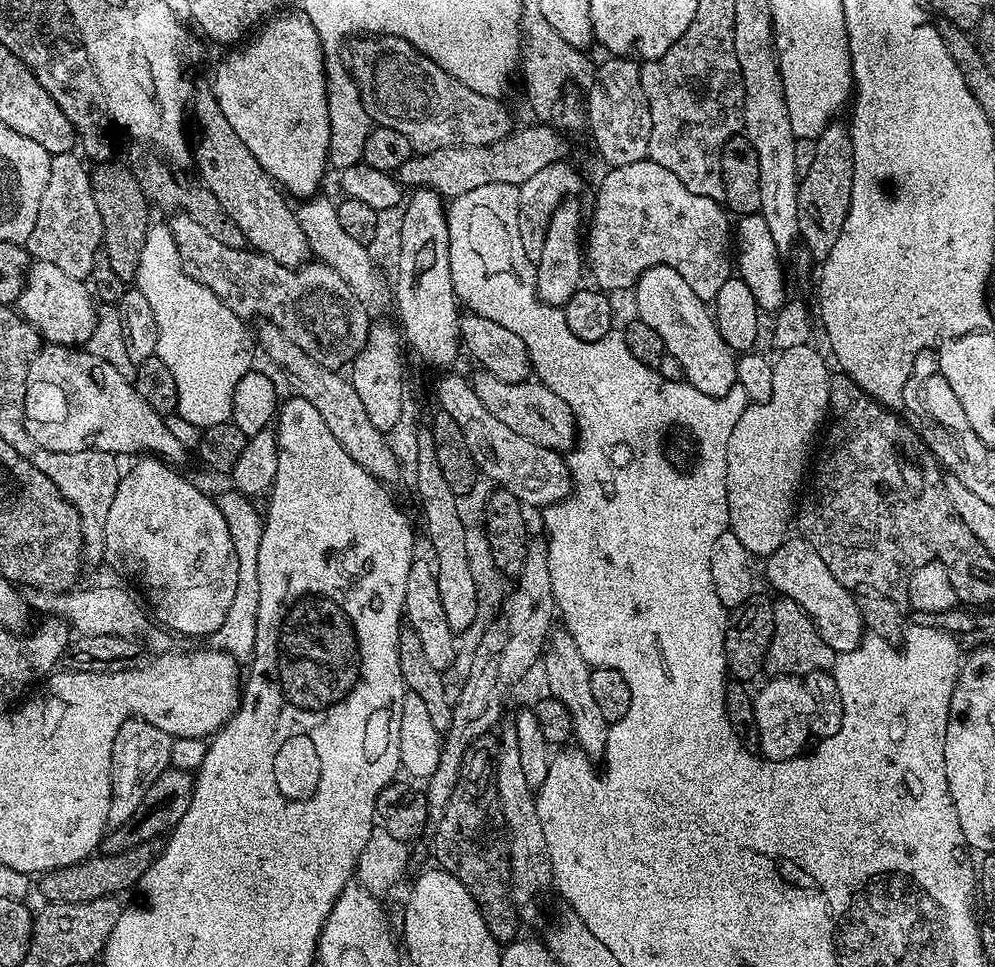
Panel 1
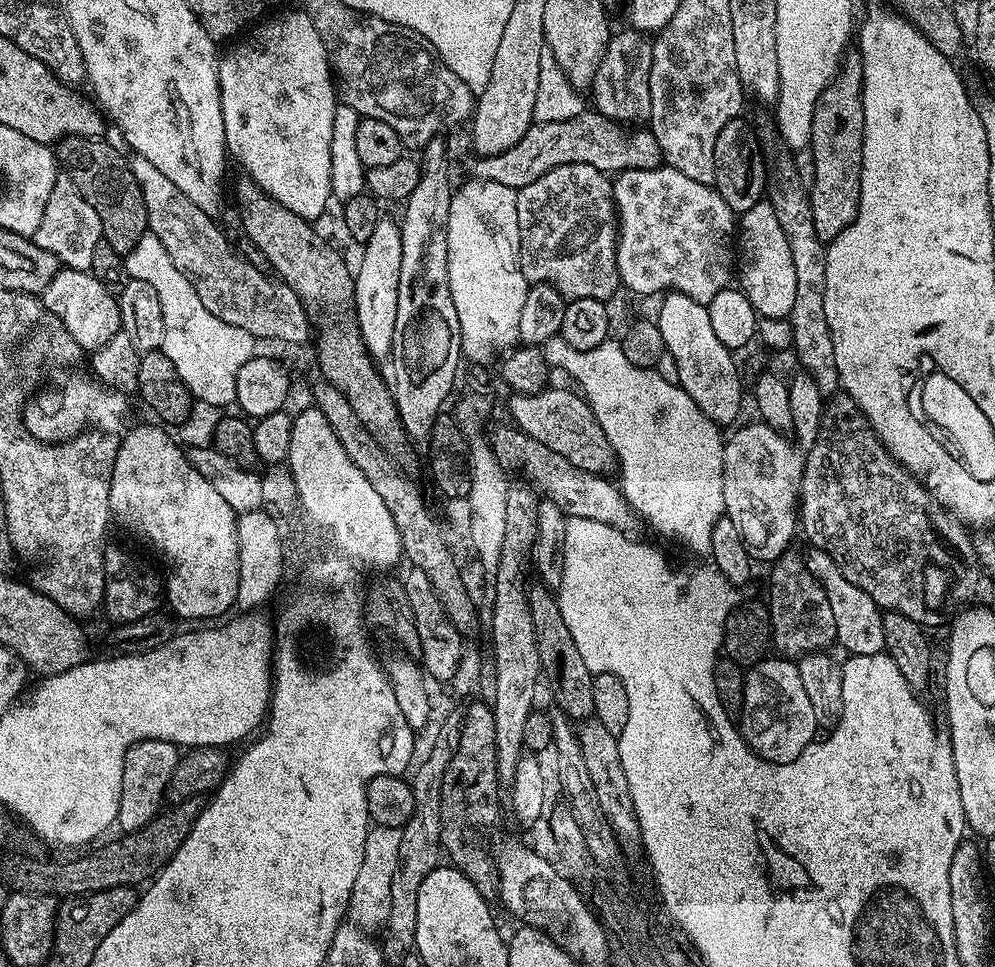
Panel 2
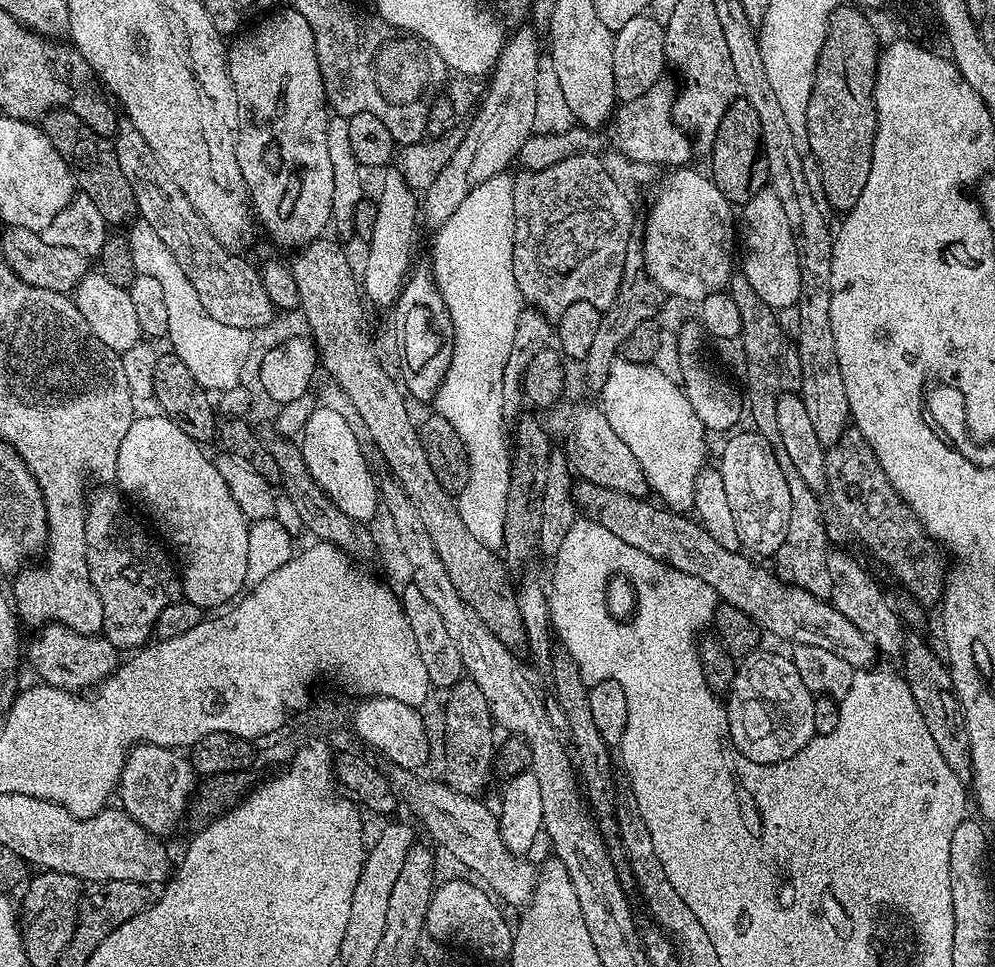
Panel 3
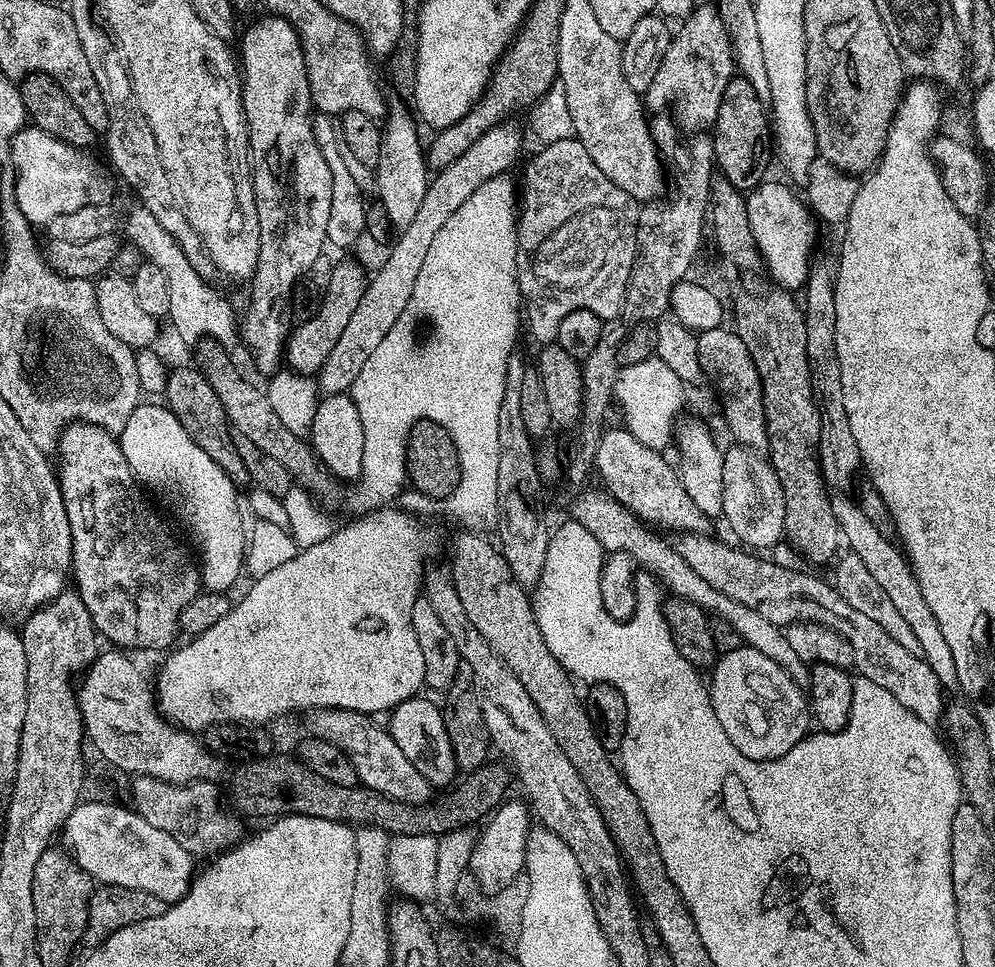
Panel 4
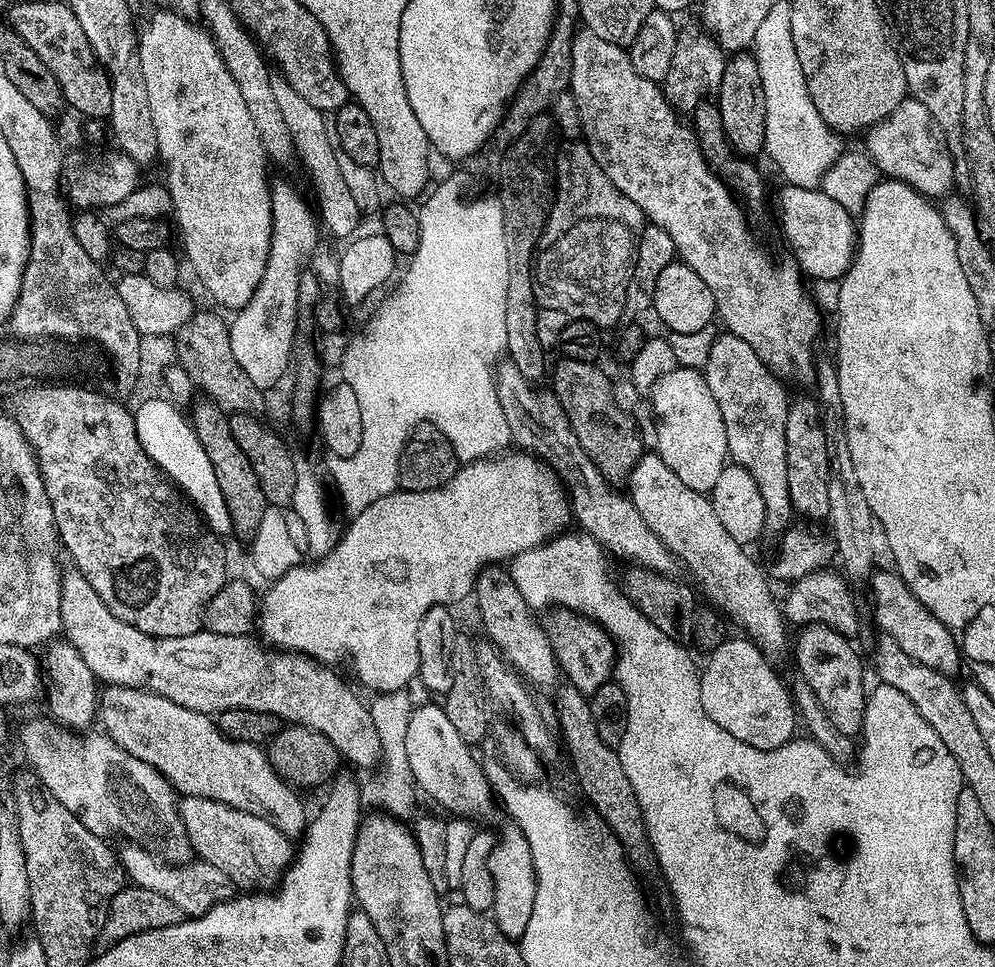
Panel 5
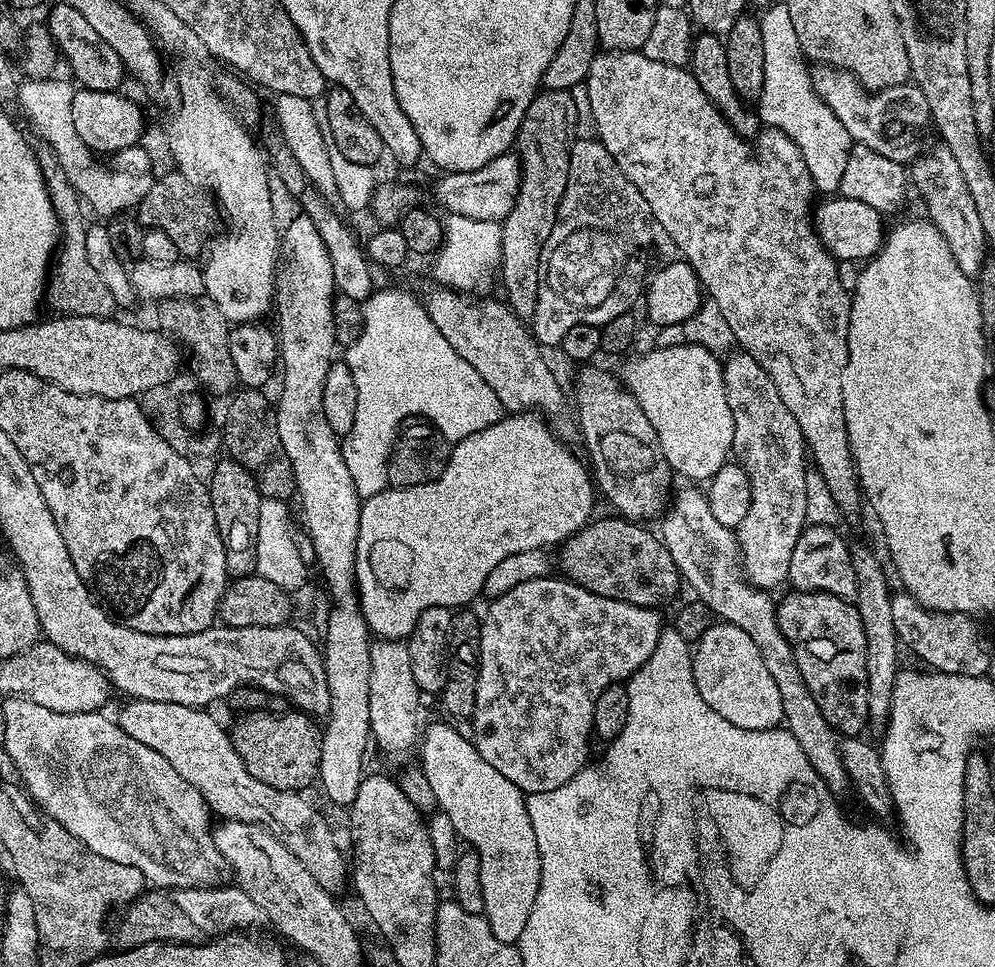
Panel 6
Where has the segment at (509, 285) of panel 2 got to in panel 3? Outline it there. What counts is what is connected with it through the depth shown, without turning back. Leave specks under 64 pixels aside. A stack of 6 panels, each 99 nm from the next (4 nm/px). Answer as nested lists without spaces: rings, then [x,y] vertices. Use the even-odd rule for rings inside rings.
[[[508,172],[494,174],[494,178],[486,178],[450,214],[445,224],[439,225],[436,245],[432,248],[432,273],[436,279],[438,290],[450,310],[450,318],[454,324],[460,320],[480,320],[480,324],[504,324],[504,316],[512,320],[512,316],[519,316],[522,309],[520,291],[514,278],[514,179]]]

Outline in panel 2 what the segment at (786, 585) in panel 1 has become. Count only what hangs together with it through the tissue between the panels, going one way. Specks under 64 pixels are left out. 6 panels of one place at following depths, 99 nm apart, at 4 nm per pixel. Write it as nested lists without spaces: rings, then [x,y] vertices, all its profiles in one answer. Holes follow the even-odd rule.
[[[812,548],[806,556],[808,571],[820,581],[824,588],[826,598],[830,600],[830,607],[834,610],[834,621],[837,627],[837,636],[835,643],[845,648],[845,653],[853,656],[865,656],[866,654],[878,654],[884,651],[884,635],[882,634],[882,610],[858,586],[851,584],[838,570],[834,558],[822,550]]]

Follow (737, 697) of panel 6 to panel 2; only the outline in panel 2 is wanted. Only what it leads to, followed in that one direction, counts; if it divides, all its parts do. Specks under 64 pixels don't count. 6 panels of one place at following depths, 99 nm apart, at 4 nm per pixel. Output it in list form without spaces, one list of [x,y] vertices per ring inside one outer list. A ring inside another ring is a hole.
[[[787,658],[775,659],[757,660],[745,671],[738,727],[749,748],[763,760],[788,764],[817,739],[818,721],[814,706],[810,706],[810,697],[802,686],[802,674],[798,674],[796,664]]]

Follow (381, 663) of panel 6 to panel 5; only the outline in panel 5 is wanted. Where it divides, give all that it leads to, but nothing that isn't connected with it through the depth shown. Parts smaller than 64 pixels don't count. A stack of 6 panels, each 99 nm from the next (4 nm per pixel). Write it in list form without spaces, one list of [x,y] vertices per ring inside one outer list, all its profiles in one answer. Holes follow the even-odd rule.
[[[405,691],[379,693],[373,697],[369,703],[371,718],[375,730],[378,731],[380,744],[380,774],[376,778],[370,779],[366,784],[361,783],[357,796],[360,800],[384,800],[384,808],[394,808],[394,806],[412,806],[418,797],[418,789],[415,785],[413,772],[410,770],[409,756],[406,754],[406,733],[409,729],[410,714],[413,703],[410,702]]]

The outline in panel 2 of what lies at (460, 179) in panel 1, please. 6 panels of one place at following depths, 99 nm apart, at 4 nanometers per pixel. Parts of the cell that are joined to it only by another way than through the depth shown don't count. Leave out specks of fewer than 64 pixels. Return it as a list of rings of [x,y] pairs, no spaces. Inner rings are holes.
[[[585,110],[566,122],[533,123],[530,130],[514,146],[502,150],[502,154],[476,156],[473,159],[471,175],[486,182],[499,182],[501,186],[510,186],[517,190],[538,182],[542,174],[567,164],[585,164],[594,166],[605,174],[619,174],[627,168],[658,168],[662,157],[660,147],[651,131],[636,132],[628,137],[621,125],[615,120],[608,120],[600,112]]]

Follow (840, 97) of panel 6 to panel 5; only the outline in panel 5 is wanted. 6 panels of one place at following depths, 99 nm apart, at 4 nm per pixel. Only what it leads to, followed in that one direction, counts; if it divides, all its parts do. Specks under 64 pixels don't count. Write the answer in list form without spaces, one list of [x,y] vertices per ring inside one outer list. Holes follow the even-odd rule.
[[[906,98],[882,122],[867,129],[867,136],[866,152],[885,177],[900,180],[929,198],[944,198],[953,191],[957,173],[954,153],[942,126],[934,122],[934,114],[922,102]]]

